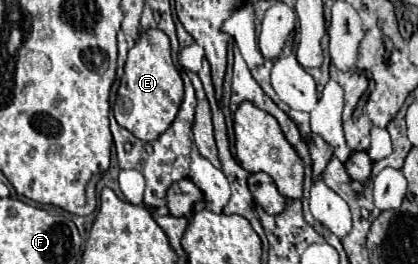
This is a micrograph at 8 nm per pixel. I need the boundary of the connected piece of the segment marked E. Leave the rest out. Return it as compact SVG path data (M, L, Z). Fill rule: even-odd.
M156 28L146 30L136 40L136 46L128 50L124 76L120 78L116 102L112 108L116 122L144 142L156 140L174 122L182 96L184 96L184 84L170 56L168 36Z

